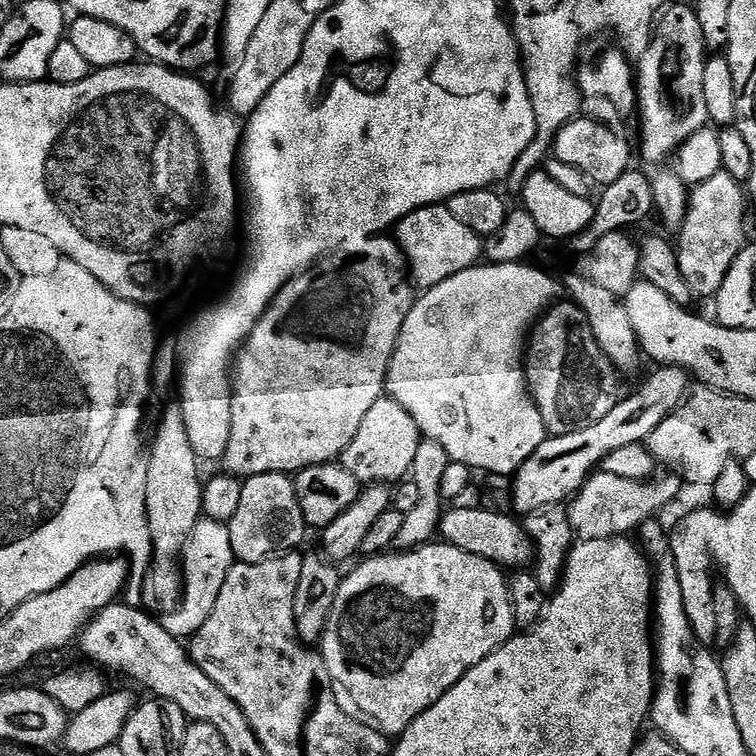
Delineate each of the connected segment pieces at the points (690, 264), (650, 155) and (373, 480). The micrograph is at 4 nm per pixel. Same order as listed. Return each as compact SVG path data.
M720 171L714 178L706 178L706 182L695 185L688 199L688 214L684 219L684 227L679 229L678 264L693 293L697 297L715 297L722 282L726 282L726 274L730 274L730 266L745 248L744 231L748 228L748 200L745 185L739 184L730 174Z
M691 3L675 4L660 13L650 46L638 60L640 148L648 164L664 164L668 159L669 163L689 138L710 124L706 110L706 62L710 53L702 32L702 22L698 22L698 14Z
M385 394L378 402L374 402L372 409L366 413L362 426L358 426L358 434L354 434L354 442L346 446L342 463L346 470L356 473L361 485L392 486L411 473L414 454L418 454L421 439L420 428L414 418L397 400Z

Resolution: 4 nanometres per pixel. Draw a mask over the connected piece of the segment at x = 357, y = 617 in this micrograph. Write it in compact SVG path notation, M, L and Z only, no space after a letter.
M433 542L423 544L420 548L396 550L391 554L374 556L363 562L365 564L358 565L349 576L347 573L341 579L338 598L334 598L334 606L330 612L330 618L326 622L326 630L324 637L320 639L318 651L324 660L333 685L345 697L348 695L352 699L351 707L353 709L356 707L355 711L361 717L371 721L385 736L399 738L422 713L430 710L430 706L434 706L434 702L438 702L438 698L442 698L442 694L450 691L468 671L474 666L478 666L478 662L485 660L491 652L495 652L507 640L512 639L516 628L516 620L512 616L512 593L509 581L499 564L490 562L486 558L478 558L474 554L466 554L466 550L458 550L453 544Z

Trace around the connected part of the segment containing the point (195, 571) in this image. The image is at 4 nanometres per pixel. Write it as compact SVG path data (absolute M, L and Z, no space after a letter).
M202 518L196 523L188 544L184 547L182 571L184 574L184 591L182 599L175 610L163 617L162 623L170 634L177 638L190 638L210 618L210 610L214 610L214 602L218 602L218 594L222 594L222 582L226 582L226 574L230 574L234 557L230 546L230 530L227 523Z

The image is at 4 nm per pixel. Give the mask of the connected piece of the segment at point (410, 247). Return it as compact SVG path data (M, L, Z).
M428 204L402 218L394 229L394 239L408 257L411 279L424 290L462 274L462 270L477 267L482 260L482 237L470 226L462 226L444 204Z

